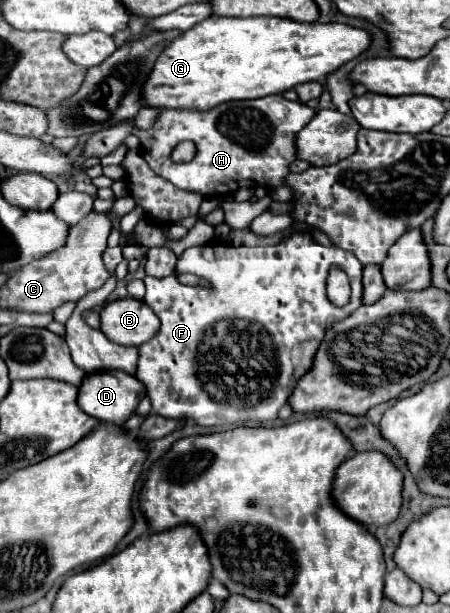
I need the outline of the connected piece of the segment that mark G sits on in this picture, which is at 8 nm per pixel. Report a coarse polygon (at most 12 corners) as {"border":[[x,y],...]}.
{"border":[[209,16],[159,56],[143,104],[211,110],[323,80],[347,24]]}

